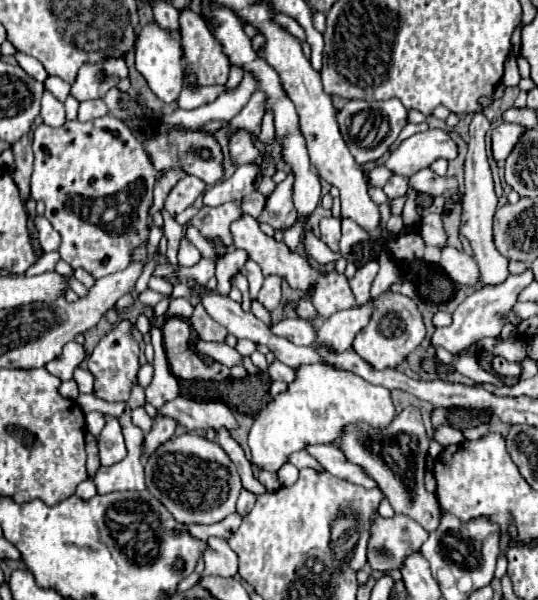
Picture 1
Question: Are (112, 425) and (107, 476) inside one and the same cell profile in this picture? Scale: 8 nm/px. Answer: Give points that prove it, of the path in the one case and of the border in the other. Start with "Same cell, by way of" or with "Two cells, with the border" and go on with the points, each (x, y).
Two cells, with the border (101, 466), (111, 467), (126, 458), (125, 435), (123, 434), (119, 419)

